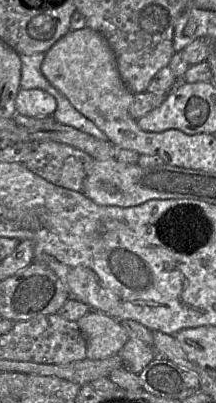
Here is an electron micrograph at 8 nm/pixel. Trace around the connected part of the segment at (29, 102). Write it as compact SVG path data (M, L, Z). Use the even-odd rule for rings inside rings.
M20 89L16 97L17 114L28 117L52 116L56 110L56 99L42 89Z

